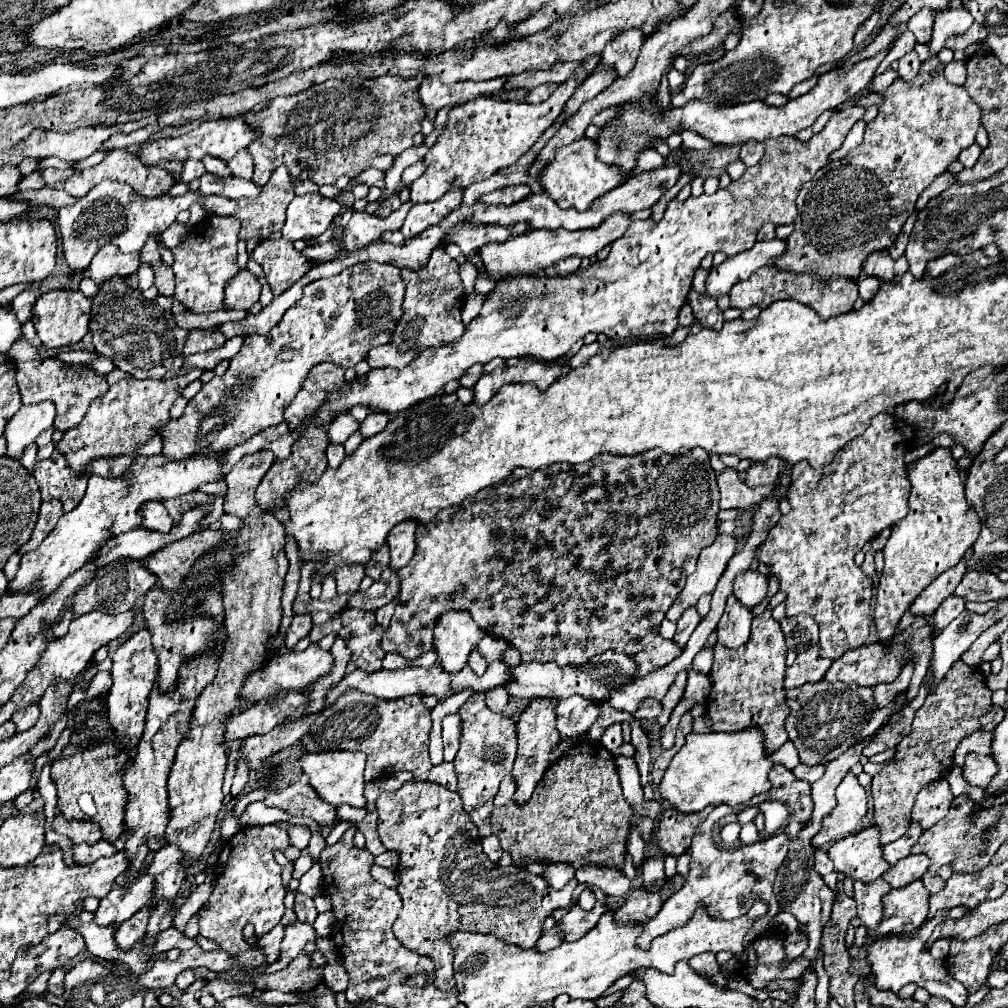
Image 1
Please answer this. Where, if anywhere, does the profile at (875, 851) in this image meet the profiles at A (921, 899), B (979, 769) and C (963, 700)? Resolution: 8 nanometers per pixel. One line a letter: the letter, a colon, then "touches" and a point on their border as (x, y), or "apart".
A: apart
B: apart
C: touches (880, 833)

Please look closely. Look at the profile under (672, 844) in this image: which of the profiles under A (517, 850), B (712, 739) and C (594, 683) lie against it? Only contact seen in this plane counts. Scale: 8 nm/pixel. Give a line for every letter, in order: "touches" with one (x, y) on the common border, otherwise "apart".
A: touches (656, 830)
B: touches (683, 812)
C: apart

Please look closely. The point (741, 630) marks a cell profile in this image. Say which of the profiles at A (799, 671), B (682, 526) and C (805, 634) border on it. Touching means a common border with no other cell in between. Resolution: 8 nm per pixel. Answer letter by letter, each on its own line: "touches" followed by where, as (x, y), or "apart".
A: apart
B: apart
C: apart

